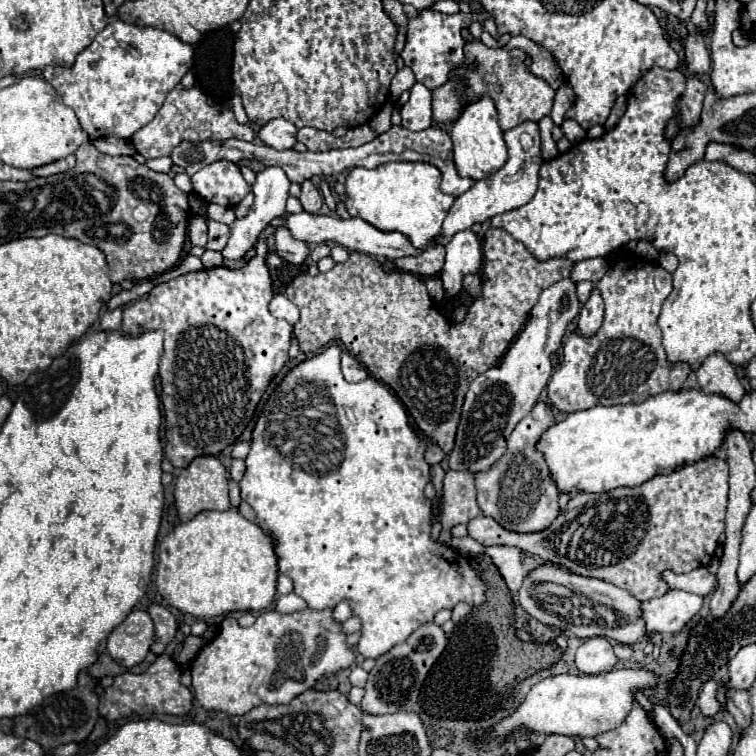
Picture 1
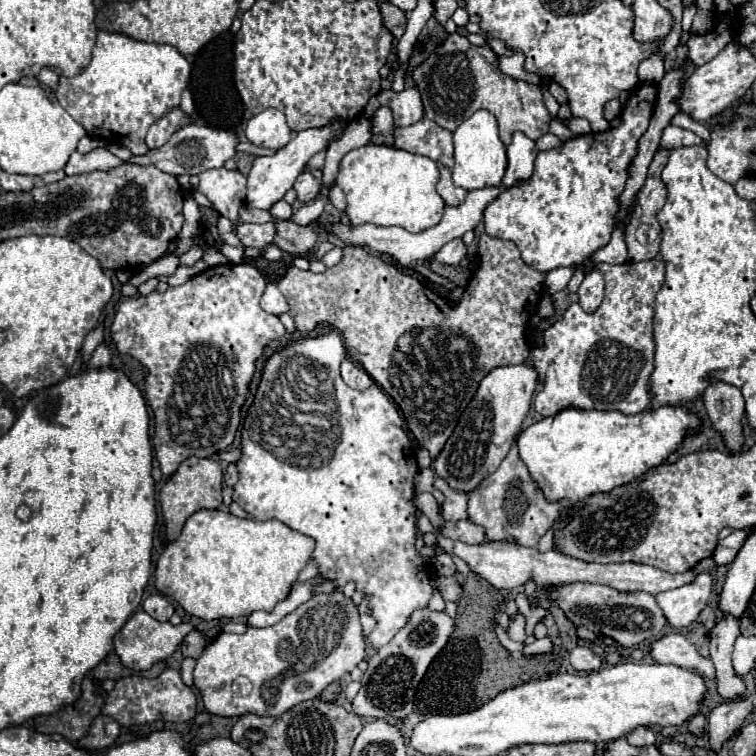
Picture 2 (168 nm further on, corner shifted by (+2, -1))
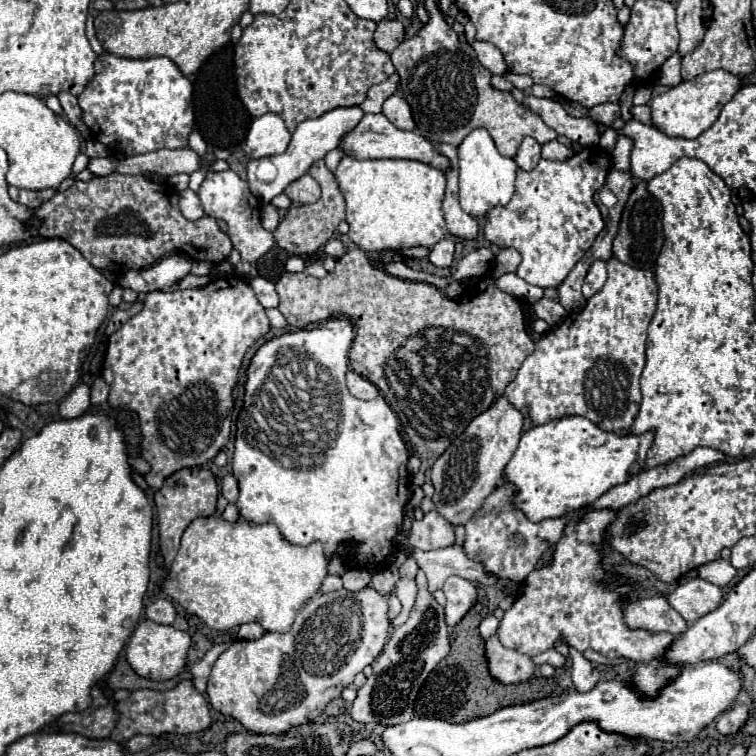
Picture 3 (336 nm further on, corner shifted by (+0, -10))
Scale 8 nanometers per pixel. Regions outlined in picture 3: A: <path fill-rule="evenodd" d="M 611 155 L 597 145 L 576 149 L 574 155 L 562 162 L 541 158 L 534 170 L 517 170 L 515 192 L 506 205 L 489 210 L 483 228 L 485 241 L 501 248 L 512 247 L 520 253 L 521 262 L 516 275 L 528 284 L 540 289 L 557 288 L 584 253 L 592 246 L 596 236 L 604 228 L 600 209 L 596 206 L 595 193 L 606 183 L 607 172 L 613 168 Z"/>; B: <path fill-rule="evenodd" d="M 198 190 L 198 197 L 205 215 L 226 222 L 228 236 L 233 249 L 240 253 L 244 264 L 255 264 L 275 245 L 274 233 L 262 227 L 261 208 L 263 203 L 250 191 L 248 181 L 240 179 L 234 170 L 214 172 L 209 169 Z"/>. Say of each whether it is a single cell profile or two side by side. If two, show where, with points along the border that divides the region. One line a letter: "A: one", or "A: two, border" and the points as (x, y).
A: one
B: one

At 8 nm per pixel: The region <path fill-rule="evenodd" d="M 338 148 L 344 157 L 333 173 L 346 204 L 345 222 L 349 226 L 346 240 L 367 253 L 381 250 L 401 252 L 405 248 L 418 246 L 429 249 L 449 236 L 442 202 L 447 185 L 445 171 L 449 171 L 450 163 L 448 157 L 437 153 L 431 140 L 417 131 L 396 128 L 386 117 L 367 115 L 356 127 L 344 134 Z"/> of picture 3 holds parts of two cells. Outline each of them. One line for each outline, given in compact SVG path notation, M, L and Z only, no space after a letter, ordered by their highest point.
M367 115L356 124L352 130L341 138L339 150L345 156L357 158L360 160L369 159L408 159L418 160L424 162L433 168L445 172L449 171L450 163L448 157L444 154L437 153L434 143L424 136L417 133L417 131L400 130L396 128L388 118L383 116Z
M344 155L333 173L346 204L345 222L348 223L349 229L345 238L361 250L367 253L381 250L401 252L405 248L418 246L429 249L442 238L449 236L442 209L447 181L445 172L438 168L418 160L360 160Z

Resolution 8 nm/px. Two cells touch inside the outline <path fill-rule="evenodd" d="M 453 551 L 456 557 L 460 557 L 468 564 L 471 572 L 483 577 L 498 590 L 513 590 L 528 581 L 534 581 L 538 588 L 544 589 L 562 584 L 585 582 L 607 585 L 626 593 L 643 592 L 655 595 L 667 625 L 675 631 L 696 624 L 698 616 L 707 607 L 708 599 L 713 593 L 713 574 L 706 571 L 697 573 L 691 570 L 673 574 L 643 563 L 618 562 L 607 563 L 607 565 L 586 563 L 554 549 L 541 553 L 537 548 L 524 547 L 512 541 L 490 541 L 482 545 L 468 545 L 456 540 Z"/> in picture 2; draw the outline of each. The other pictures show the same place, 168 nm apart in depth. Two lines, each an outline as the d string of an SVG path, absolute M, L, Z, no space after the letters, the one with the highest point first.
M456 540L453 551L456 557L460 557L468 564L471 572L483 577L498 590L513 590L528 581L534 581L538 588L544 589L562 584L585 582L607 585L626 593L643 592L656 596L662 591L677 589L682 585L693 583L697 574L693 570L673 574L650 565L634 562L607 563L607 565L586 563L580 559L563 555L554 549L541 553L537 548L524 547L514 544L512 541L490 541L482 545L468 545Z
M702 571L695 581L677 589L662 591L655 596L667 625L675 631L696 624L701 611L707 607L712 592L713 574Z

